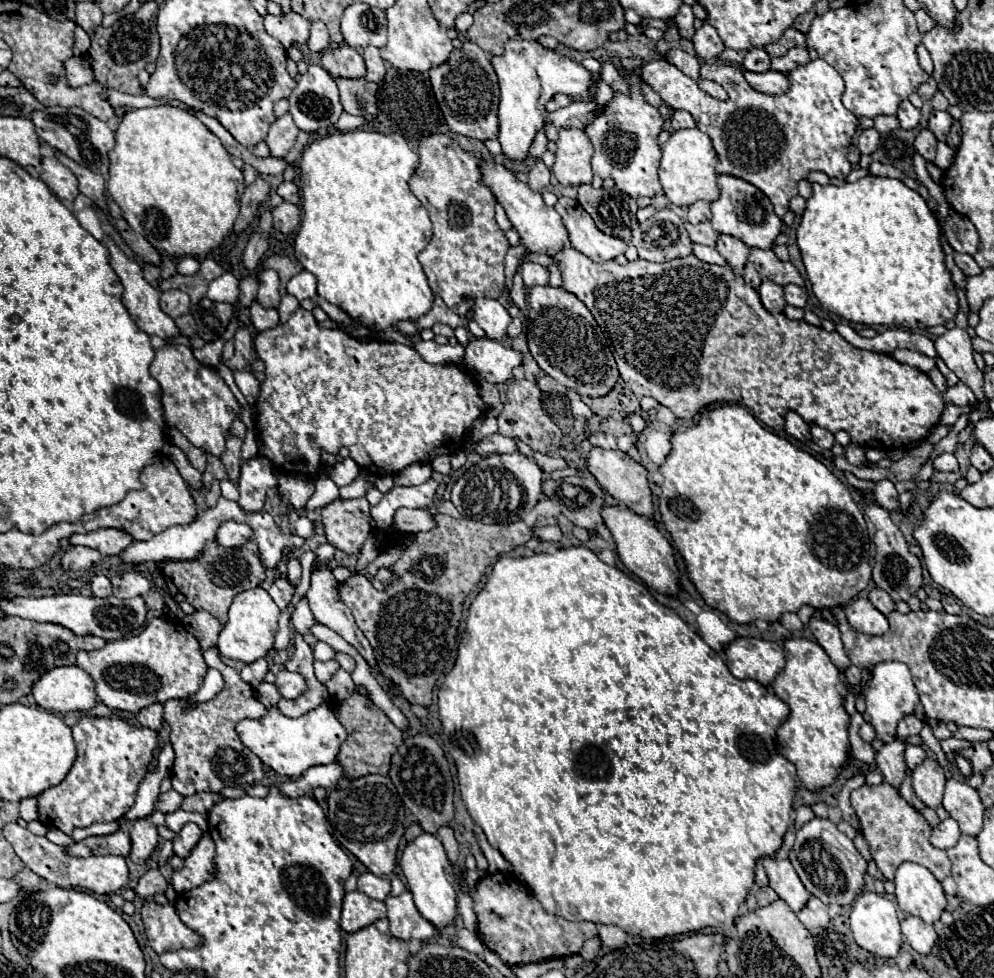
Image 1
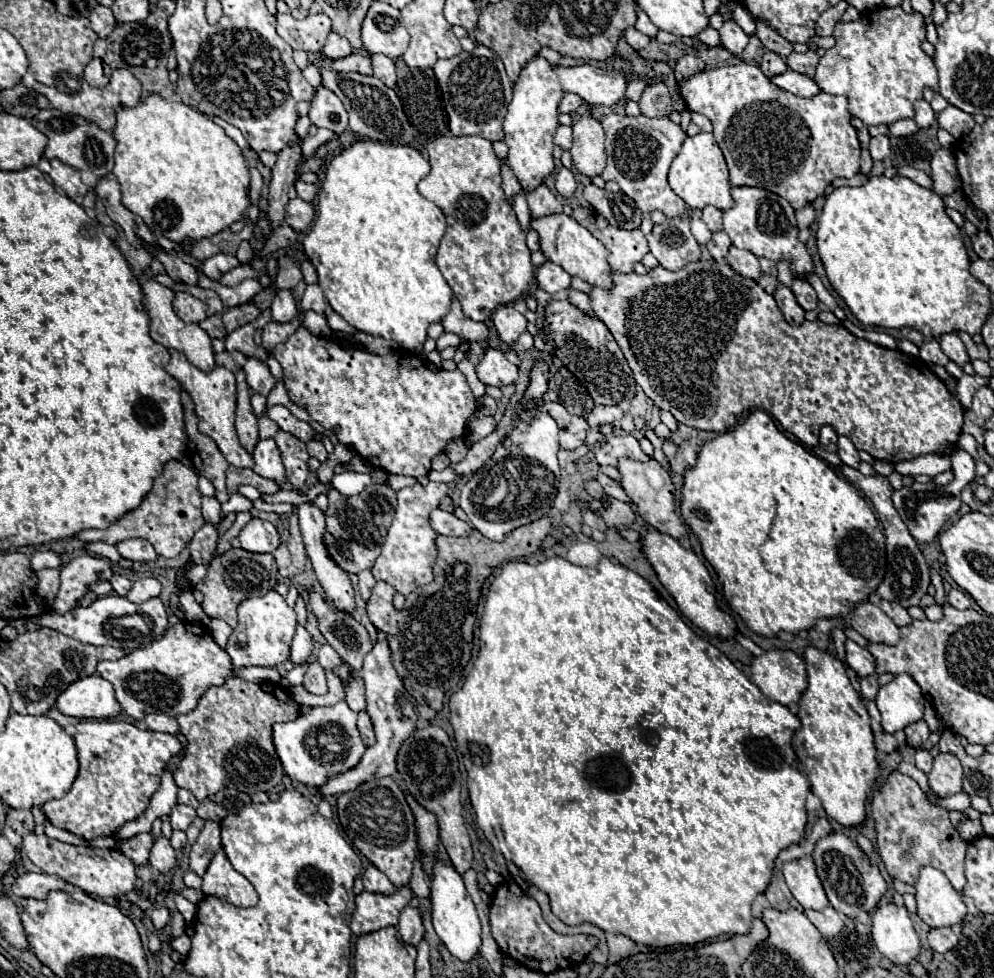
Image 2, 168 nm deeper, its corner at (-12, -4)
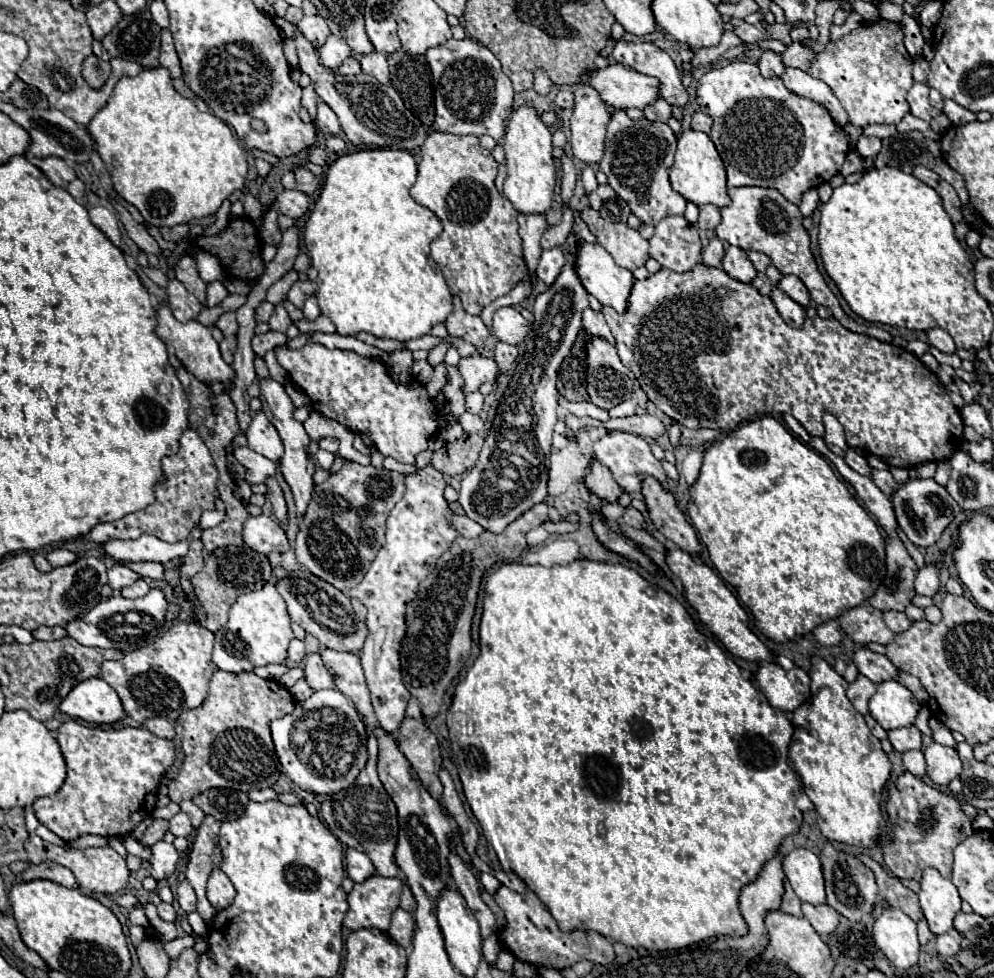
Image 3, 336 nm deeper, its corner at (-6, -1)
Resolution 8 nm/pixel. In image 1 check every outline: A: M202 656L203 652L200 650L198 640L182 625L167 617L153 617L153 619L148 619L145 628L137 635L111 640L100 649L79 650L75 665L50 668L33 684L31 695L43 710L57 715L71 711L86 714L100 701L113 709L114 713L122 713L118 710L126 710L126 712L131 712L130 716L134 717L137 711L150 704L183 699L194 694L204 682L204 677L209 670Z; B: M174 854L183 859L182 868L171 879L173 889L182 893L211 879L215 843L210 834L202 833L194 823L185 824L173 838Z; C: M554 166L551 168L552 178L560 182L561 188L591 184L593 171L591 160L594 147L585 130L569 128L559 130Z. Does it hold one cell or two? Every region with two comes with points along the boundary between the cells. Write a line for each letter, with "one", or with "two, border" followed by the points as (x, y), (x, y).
A: two, border (75, 665), (79, 665), (91, 677), (95, 695), (99, 700)
B: two, border (203, 833), (193, 846), (183, 859)
C: one

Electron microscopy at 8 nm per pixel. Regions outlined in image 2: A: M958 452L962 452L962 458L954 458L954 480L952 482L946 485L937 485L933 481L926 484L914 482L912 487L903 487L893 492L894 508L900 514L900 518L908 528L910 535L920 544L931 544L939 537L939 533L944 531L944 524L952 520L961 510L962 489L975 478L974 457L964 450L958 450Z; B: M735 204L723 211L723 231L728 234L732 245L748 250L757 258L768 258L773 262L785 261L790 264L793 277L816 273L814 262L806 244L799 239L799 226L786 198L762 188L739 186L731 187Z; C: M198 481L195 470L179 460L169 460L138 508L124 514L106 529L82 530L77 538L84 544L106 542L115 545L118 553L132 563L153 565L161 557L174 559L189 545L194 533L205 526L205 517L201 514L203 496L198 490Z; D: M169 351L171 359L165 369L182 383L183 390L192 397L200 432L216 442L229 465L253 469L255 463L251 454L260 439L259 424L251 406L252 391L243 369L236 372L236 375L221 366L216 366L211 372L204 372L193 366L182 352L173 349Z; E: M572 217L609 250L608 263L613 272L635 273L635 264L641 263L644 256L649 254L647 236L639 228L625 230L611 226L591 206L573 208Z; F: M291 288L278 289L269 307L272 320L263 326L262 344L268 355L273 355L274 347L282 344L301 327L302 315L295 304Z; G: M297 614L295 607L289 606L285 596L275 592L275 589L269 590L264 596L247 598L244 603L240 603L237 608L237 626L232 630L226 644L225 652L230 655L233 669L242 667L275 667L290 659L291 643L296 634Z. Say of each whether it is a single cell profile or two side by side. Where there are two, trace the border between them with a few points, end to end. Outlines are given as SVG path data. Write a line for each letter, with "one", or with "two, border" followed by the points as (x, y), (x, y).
A: one
B: one
C: two, border (114, 544), (131, 537), (140, 537), (150, 543), (160, 557)
D: two, border (235, 375), (236, 406), (234, 427), (239, 443), (250, 455)
E: one
F: two, border (299, 315), (287, 322), (272, 320)
G: one

